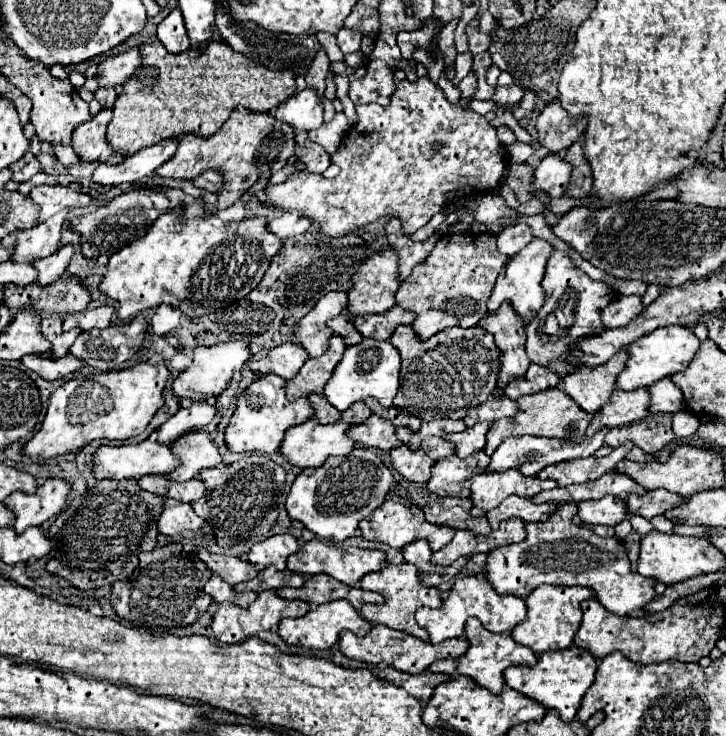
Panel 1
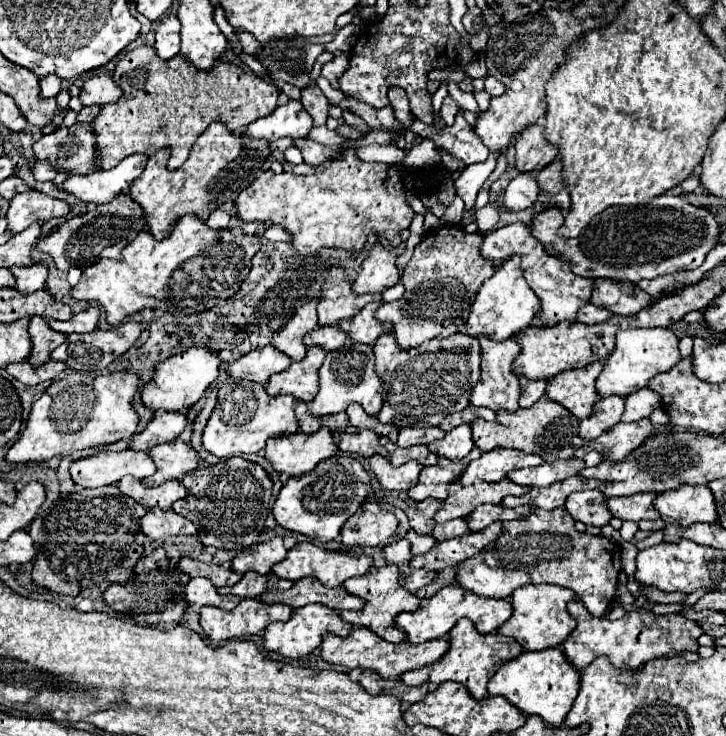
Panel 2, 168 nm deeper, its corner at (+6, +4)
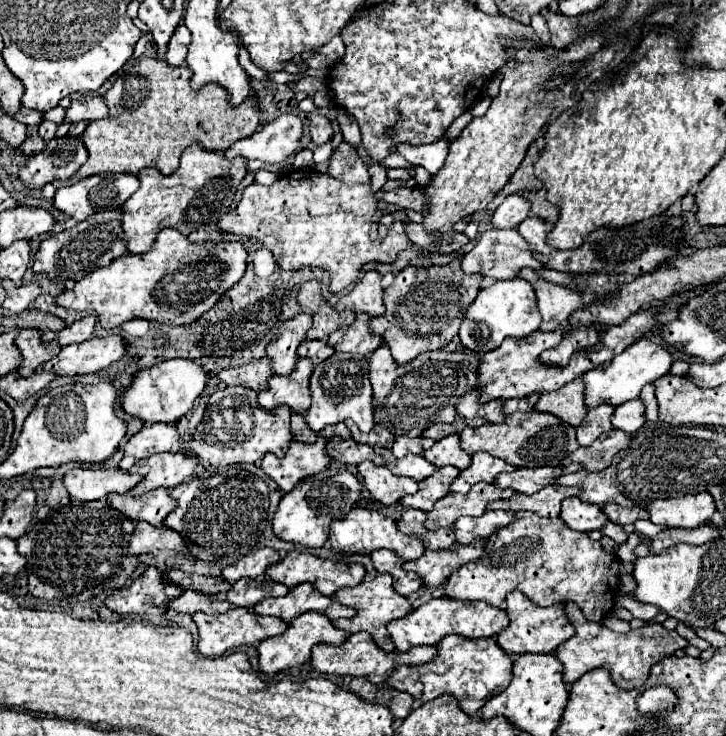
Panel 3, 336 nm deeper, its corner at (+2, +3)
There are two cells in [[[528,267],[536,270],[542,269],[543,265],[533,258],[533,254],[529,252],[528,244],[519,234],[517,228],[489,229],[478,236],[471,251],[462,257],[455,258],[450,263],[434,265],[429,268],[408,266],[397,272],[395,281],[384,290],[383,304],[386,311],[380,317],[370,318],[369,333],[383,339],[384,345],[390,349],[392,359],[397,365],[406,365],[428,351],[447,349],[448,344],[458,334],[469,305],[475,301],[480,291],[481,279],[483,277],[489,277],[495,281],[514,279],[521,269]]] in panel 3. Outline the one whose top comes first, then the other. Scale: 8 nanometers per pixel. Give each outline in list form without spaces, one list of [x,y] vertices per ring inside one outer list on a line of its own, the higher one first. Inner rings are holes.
[[[492,228],[483,232],[478,236],[473,249],[459,258],[461,259],[461,270],[465,274],[480,274],[495,281],[514,279],[524,268],[529,267],[534,270],[543,268],[543,265],[529,252],[528,244],[519,234],[517,228],[508,230]]]
[[[455,258],[445,265],[434,265],[429,268],[408,266],[396,273],[395,281],[384,290],[383,304],[386,311],[382,316],[370,318],[369,333],[383,339],[384,345],[390,349],[392,359],[397,365],[406,365],[428,351],[444,350],[458,334],[469,305],[475,301],[480,291],[483,276],[468,275],[461,270],[461,259]]]

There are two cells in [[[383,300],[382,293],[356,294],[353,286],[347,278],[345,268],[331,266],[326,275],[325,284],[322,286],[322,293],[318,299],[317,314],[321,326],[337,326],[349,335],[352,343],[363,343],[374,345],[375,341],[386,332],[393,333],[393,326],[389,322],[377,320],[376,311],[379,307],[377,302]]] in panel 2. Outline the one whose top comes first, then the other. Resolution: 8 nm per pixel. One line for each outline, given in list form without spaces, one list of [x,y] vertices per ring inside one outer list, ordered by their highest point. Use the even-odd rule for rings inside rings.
[[[331,266],[318,299],[316,310],[319,324],[336,326],[340,320],[353,318],[365,305],[381,300],[382,293],[354,293],[345,268]]]
[[[377,302],[365,305],[353,318],[343,319],[336,325],[349,335],[352,343],[374,345],[375,341],[386,332],[393,333],[389,322],[377,320],[376,311],[380,308]]]

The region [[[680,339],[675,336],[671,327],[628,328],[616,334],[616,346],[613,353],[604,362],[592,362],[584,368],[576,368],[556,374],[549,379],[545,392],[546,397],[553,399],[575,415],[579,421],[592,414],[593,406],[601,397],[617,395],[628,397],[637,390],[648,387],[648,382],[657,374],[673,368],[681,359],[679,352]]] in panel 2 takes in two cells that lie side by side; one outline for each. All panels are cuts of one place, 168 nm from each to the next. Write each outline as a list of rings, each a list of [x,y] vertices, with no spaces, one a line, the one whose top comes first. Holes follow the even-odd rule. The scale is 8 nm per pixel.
[[[671,327],[628,328],[620,331],[616,334],[613,353],[604,361],[603,370],[596,380],[597,393],[601,397],[628,397],[637,393],[637,390],[645,389],[657,374],[671,370],[682,360],[679,340]]]
[[[592,362],[584,368],[556,374],[548,381],[546,397],[564,406],[579,421],[588,418],[592,414],[593,406],[601,399],[597,393],[596,380],[603,365],[604,362]]]

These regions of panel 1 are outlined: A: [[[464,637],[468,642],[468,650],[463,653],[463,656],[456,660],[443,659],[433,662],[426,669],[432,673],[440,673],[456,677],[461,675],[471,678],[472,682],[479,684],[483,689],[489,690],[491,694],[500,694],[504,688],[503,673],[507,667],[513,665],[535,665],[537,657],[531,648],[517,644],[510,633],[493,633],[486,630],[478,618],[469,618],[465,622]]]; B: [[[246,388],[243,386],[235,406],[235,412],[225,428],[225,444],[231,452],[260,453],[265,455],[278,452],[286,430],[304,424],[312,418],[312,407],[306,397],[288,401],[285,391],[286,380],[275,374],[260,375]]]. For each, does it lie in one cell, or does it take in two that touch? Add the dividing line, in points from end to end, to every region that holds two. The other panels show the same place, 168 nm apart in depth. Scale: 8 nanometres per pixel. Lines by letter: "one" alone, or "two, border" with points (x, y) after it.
A: one
B: one

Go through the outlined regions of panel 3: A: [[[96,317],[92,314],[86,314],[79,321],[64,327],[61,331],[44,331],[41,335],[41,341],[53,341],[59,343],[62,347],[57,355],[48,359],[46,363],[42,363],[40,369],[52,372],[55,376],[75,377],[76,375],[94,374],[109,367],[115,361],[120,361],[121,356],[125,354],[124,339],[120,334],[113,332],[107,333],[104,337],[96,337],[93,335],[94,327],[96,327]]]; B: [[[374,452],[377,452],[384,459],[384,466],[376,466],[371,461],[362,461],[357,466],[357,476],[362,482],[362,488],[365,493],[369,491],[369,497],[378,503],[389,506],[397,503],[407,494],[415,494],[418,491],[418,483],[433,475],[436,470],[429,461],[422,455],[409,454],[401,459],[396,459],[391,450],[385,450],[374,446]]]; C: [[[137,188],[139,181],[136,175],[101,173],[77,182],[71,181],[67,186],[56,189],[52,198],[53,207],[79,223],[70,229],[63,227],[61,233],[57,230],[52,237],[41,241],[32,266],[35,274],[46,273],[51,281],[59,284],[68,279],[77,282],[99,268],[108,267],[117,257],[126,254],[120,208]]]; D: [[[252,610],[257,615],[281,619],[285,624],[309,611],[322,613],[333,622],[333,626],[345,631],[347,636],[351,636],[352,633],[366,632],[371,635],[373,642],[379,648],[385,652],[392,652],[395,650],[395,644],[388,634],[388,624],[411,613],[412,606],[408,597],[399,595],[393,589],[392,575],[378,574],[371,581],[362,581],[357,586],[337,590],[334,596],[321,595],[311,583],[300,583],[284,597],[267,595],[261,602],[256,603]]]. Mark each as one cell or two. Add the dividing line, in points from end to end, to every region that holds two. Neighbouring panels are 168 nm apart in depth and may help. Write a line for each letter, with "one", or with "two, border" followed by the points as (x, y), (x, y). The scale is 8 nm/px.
A: two, border (93, 336), (81, 342), (72, 342), (62, 348)
B: two, border (384, 466), (394, 474), (409, 476), (417, 483)
C: two, border (119, 208), (96, 211), (79, 222)
D: two, border (334, 595), (355, 613), (350, 617), (337, 617), (331, 621)

